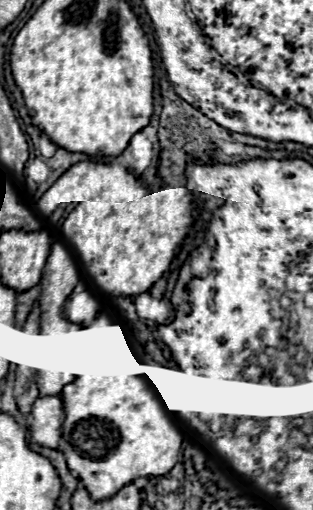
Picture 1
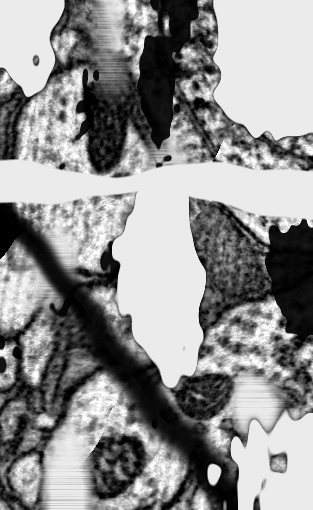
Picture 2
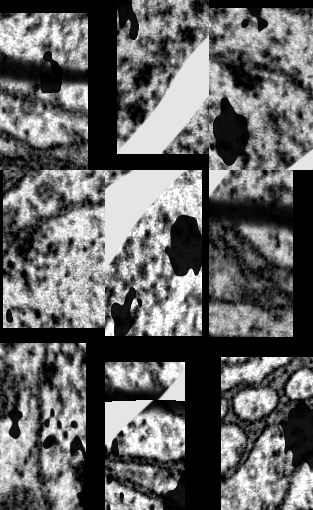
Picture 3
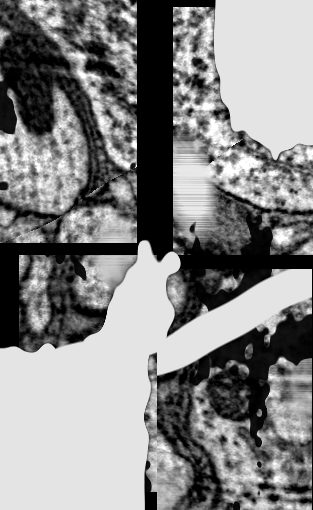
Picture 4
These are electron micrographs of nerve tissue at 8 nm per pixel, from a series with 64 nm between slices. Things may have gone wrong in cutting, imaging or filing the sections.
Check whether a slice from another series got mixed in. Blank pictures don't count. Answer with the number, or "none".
3

